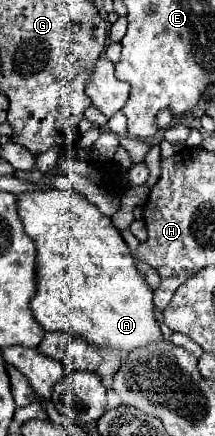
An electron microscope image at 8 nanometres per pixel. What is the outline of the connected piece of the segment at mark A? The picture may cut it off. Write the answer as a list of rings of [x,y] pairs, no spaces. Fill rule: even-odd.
[[[33,190],[17,194],[17,212],[25,234],[33,238],[37,248],[37,292],[29,302],[33,318],[43,330],[61,330],[71,336],[81,336],[89,344],[113,346],[129,354],[137,346],[161,340],[161,330],[153,314],[153,290],[145,284],[135,268],[135,260],[123,242],[119,230],[103,216],[95,204],[75,190]]]

